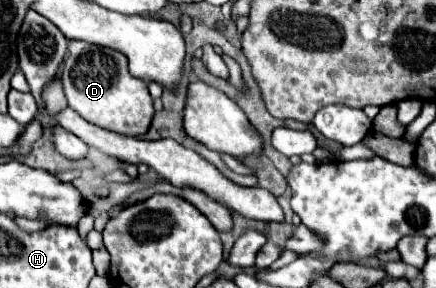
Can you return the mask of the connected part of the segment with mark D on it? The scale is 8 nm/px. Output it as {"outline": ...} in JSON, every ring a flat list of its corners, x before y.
{"outline":[[69,41,69,53,65,57,61,81,69,107,89,123,133,137,143,135,149,129,153,101,147,83,129,75,127,59,119,51,109,51,107,47,97,47,85,41]]}

